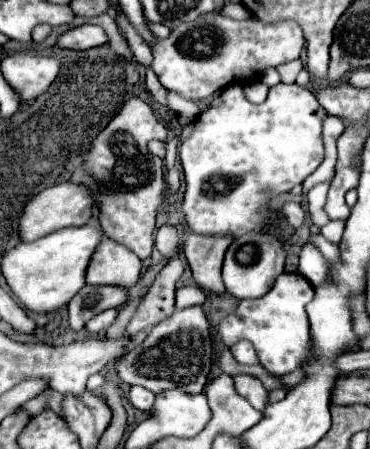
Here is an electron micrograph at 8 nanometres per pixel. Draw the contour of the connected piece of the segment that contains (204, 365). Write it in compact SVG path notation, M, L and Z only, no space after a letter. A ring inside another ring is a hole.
M202 306L176 310L170 318L156 324L142 344L138 344L132 352L128 352L114 364L124 384L138 384L152 390L154 394L172 388L200 394L208 382L210 366L212 366L212 336Z

